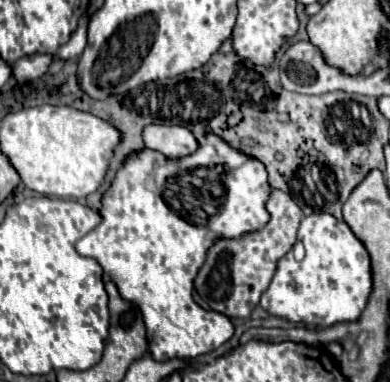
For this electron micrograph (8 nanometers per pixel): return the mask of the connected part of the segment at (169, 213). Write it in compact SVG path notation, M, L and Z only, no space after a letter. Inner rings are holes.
M207 135L199 143L201 147L197 151L207 153L193 153L177 161L169 161L151 149L135 153L119 169L113 185L103 195L103 209L99 211L103 221L75 245L81 255L99 261L105 273L117 283L123 299L141 307L149 353L155 361L175 357L195 359L233 337L235 327L229 317L205 310L193 301L193 279L205 261L207 249L217 239L237 239L261 229L269 221L265 199L271 187L267 183L265 165L233 151L223 139L217 139L217 135ZM197 167L227 167L219 173L219 179L225 179L225 183L221 183L223 189L211 189L211 213L209 187L169 183L169 179L179 179L181 171L193 171Z

